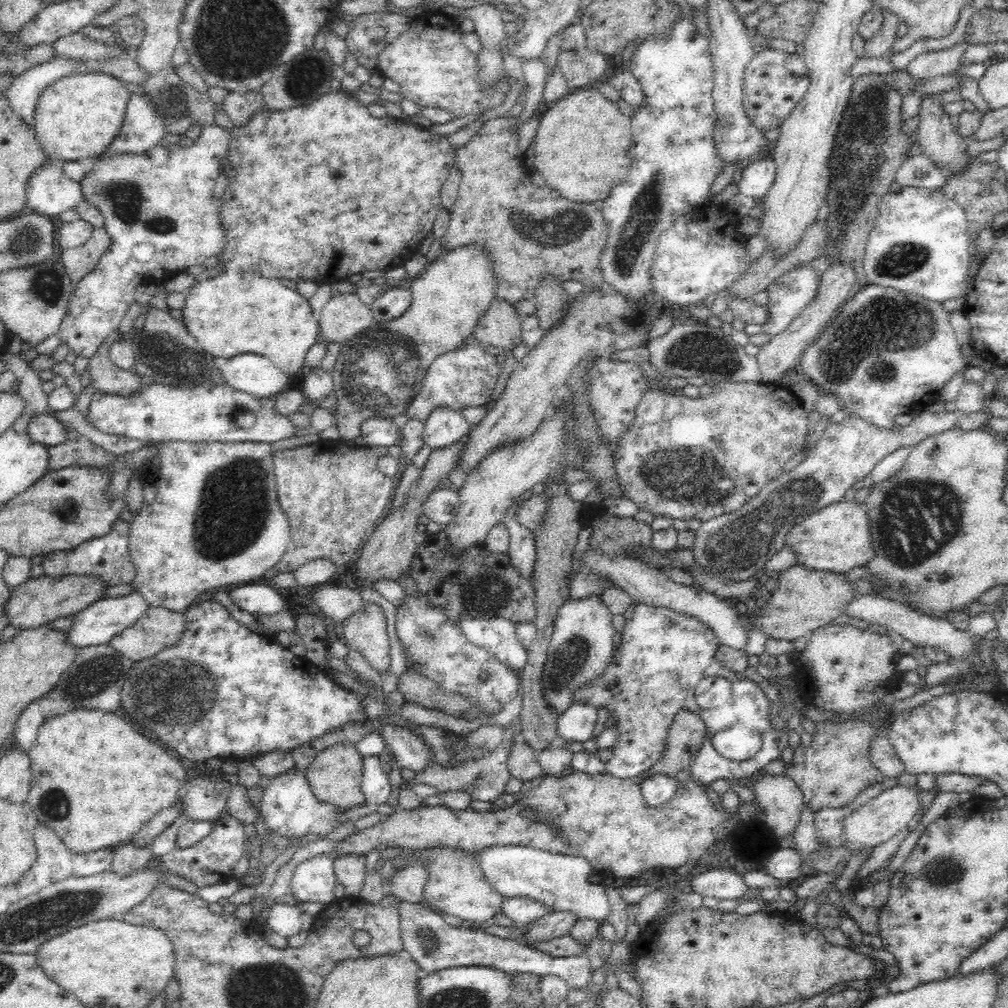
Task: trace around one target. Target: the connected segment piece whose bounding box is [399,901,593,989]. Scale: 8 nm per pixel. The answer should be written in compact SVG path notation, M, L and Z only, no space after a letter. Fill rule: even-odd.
M399 902L400 934L404 952L426 973L459 966L489 966L504 973L531 973L540 977L554 975L564 979L569 989L585 989L593 979L592 964L585 953L553 957L518 940L502 939L483 930L460 929L444 922L438 913L421 904Z

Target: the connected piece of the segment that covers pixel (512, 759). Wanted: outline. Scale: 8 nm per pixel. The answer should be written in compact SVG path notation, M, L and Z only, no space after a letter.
M525 741L514 744L507 756L511 777L524 781L532 780L542 774L541 761L542 755Z

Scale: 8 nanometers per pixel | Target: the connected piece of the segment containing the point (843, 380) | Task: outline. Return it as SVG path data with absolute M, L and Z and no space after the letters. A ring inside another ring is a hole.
M866 284L862 288L855 290L849 297L841 304L836 312L834 320L825 328L823 333L815 339L815 341L806 347L804 353L800 356L800 364L797 370L802 370L802 377L808 378L814 385L818 386L820 391L832 393L838 399L844 402L847 408L848 415L860 417L864 421L882 429L893 429L895 426L895 418L898 415L912 414L914 412L921 412L928 406L937 401L940 396L940 391L944 388L953 375L966 372L971 366L970 358L965 358L963 351L965 349L958 344L956 332L950 325L949 312L942 307L942 303L928 300L927 298L918 296L914 293L902 292L887 286L880 286L875 284Z

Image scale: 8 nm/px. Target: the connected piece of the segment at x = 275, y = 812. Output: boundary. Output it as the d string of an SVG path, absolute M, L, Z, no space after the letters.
M295 767L275 776L263 791L259 807L260 816L263 817L270 833L287 838L301 838L308 834L315 834L324 839L330 831L342 824L340 816L348 810L352 810L352 807L336 809L332 803L326 803L322 799L316 798L310 788L310 783L306 781L304 771Z

